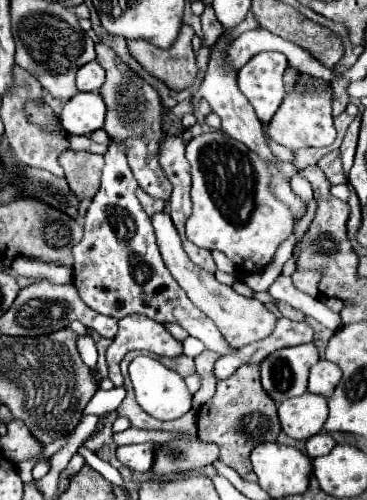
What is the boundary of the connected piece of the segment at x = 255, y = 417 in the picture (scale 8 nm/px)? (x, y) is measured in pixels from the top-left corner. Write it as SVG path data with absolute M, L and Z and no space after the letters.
M259 364L243 365L229 379L217 383L217 393L197 413L197 427L203 441L213 441L219 445L221 463L235 469L243 479L257 481L257 475L249 465L249 453L259 443L277 441L281 431L277 405L265 393L265 389L261 389Z

